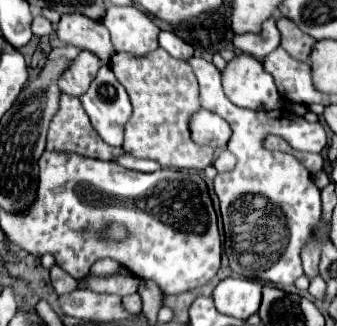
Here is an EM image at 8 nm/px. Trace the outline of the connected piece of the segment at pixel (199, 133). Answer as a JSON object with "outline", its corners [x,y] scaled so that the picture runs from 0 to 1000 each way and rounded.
{"outline":[[[593,334],[564,365],[564,408],[588,445],[617,445],[629,457],[671,451],[682,414],[688,414],[682,383],[653,353],[611,340],[611,334]]]}

